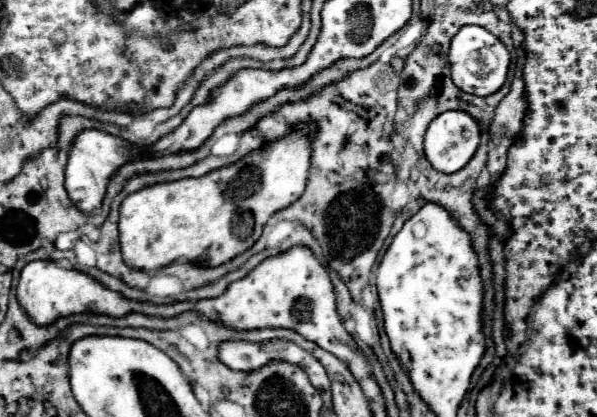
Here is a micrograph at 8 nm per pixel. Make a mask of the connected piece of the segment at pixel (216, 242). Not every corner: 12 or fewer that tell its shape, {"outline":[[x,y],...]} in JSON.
{"outline":[[315,121],[119,207],[123,259],[217,267],[305,191]]}

